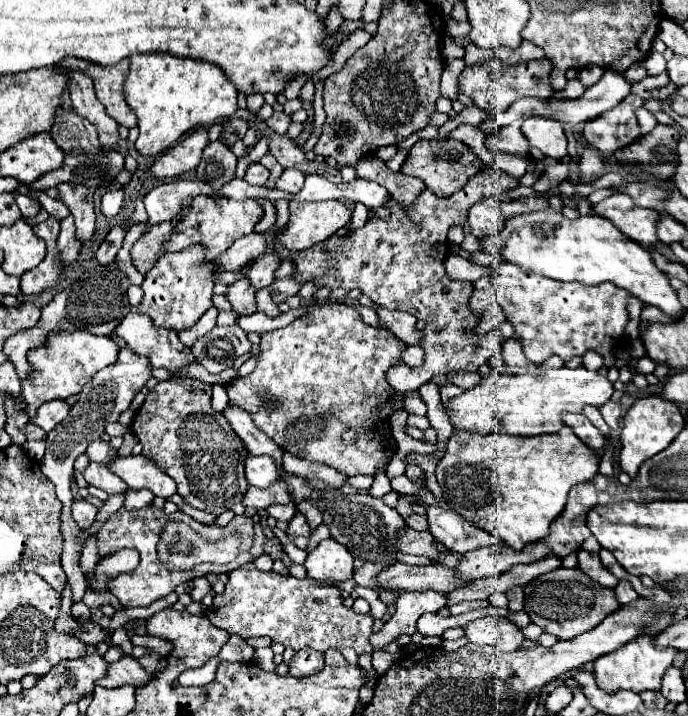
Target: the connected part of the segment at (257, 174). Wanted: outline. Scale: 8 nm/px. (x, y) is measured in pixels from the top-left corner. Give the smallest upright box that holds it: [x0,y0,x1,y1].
[245,163,269,185]

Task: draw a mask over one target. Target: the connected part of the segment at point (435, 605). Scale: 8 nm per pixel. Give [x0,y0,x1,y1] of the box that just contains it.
[369,589,447,647]

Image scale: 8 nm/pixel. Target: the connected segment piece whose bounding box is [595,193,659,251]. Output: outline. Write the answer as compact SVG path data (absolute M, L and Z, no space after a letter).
M615 193L595 205L595 213L609 219L619 231L629 239L643 243L645 249L653 251L659 245L657 239L657 221L659 211L643 209L633 203L627 193Z

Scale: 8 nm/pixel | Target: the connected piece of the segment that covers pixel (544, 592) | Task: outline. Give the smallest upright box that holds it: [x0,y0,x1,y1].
[525,567,621,639]

